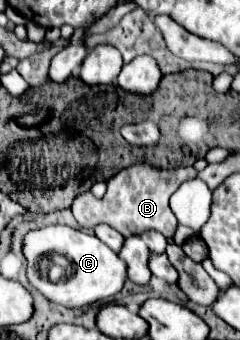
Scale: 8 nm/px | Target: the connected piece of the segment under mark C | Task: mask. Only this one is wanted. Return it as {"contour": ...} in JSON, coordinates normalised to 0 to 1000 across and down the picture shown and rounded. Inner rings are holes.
{"contour":[[[208,662],[125,679],[100,697],[100,750],[117,762],[125,832],[208,885],[267,903],[350,903],[483,868],[525,832],[525,779],[400,691],[275,668]]]}

